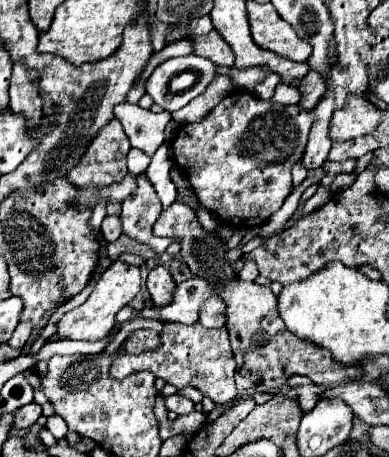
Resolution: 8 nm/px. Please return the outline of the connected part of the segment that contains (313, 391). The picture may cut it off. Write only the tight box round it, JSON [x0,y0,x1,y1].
[287,375,323,411]

